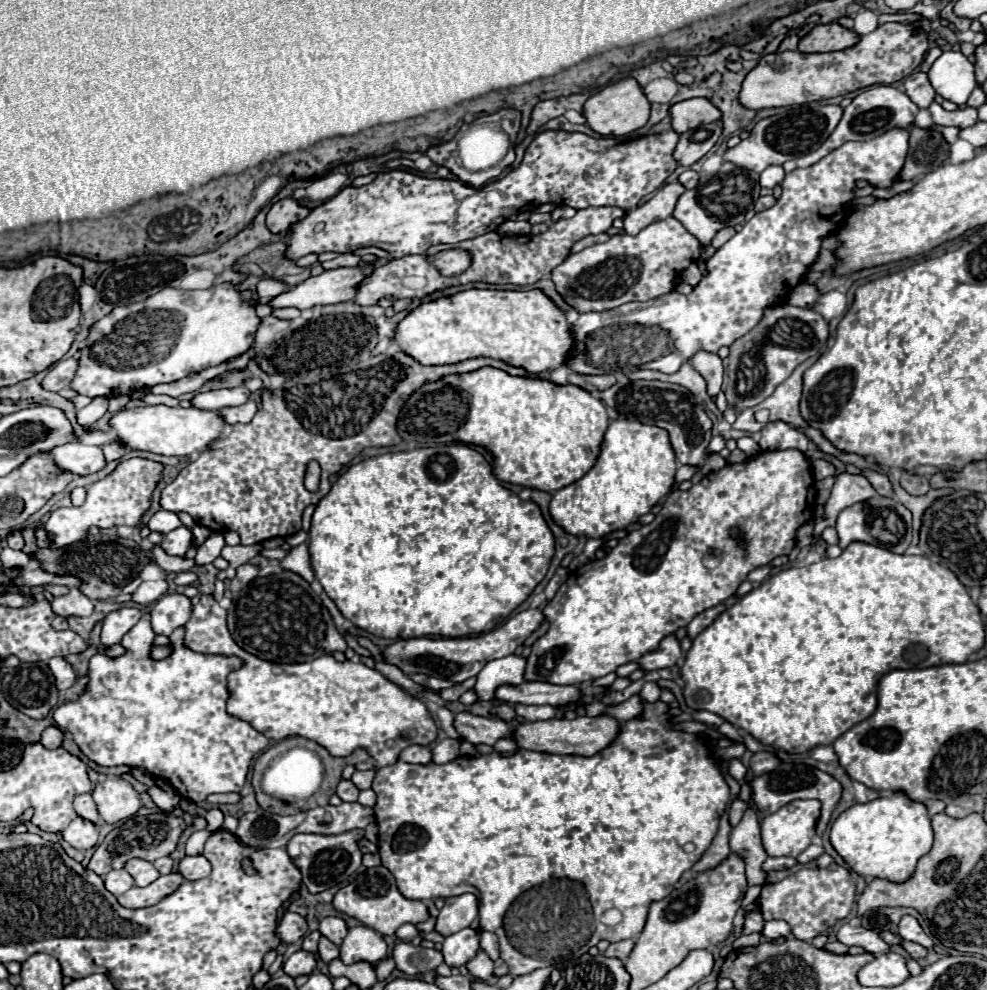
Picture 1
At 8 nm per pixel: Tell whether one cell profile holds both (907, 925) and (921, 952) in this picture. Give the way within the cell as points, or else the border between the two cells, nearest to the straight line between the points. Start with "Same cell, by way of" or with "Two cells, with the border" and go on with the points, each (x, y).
Two cells, with the border (900, 942), (915, 942), (916, 944), (921, 944), (922, 946), (924, 946), (924, 948), (927, 948), (930, 952)

